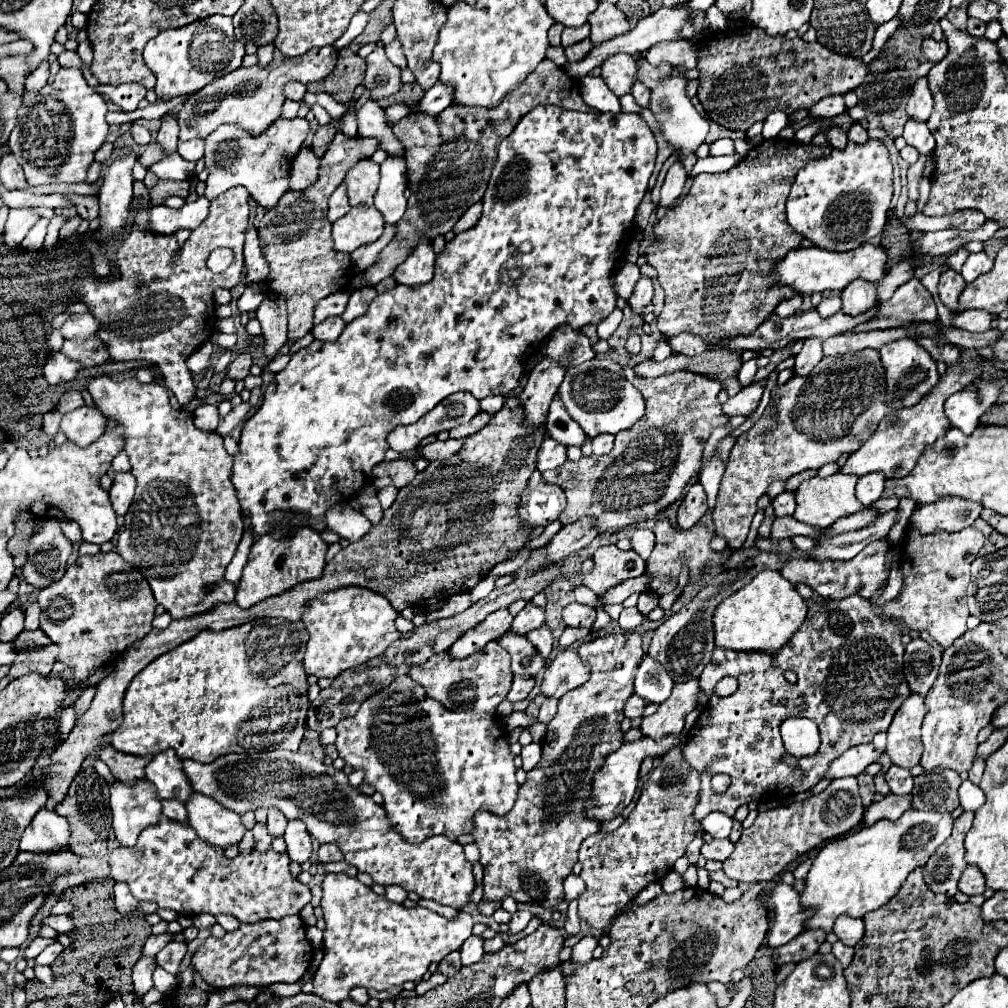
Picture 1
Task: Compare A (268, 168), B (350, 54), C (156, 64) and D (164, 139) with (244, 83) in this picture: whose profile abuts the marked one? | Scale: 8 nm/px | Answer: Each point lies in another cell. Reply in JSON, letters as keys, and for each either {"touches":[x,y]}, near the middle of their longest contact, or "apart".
{"A":{"touches":[242,128]},"B":{"touches":[327,75]},"C":{"touches":[216,78]},"D":{"touches":[179,129]}}

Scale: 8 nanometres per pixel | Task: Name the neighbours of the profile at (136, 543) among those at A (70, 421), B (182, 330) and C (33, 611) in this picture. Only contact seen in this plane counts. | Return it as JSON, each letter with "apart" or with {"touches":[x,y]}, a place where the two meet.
{"A":{"touches":[101,412]},"B":{"touches":[166,388]},"C":"apart"}

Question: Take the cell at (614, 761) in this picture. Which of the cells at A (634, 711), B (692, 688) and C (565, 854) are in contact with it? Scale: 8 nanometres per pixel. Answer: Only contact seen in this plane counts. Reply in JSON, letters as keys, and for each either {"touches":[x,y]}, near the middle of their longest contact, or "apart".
{"A":"apart","B":{"touches":[662,738]},"C":{"touches":[591,787]}}

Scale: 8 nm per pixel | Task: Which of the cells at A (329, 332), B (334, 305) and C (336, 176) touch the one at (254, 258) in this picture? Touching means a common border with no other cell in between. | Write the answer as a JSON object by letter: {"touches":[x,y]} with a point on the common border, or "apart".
{"A":"apart","B":"apart","C":{"touches":[263,255]}}

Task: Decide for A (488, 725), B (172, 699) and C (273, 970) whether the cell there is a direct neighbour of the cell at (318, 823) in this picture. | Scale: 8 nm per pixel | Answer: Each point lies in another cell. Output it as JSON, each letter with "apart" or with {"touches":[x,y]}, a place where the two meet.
{"A":{"touches":[406,839]},"B":{"touches":[240,752]},"C":"apart"}

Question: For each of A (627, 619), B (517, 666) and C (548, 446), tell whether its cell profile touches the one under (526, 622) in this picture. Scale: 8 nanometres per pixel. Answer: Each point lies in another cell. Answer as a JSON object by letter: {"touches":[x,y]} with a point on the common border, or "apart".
{"A":"apart","B":{"touches":[517,633]},"C":"apart"}

